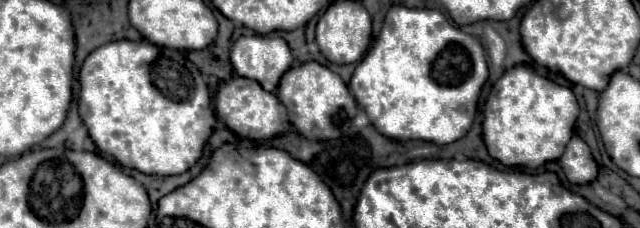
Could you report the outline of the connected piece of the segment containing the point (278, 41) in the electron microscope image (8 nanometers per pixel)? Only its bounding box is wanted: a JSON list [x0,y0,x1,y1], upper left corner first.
[231,36,293,92]

